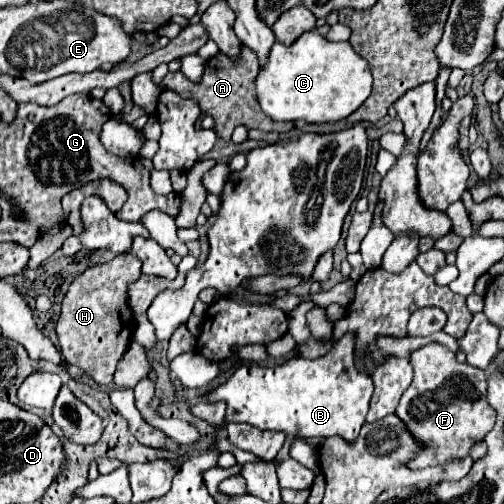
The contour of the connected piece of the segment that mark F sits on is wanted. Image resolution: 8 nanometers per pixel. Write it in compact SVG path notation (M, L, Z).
M430 342L410 354L414 380L396 408L398 418L424 444L424 450L408 464L410 468L440 466L452 458L466 456L476 440L494 426L496 412L486 402L486 374L470 364L460 364L456 354L438 342Z

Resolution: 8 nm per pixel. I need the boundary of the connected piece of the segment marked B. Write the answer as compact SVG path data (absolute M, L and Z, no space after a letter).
M352 334L338 338L326 356L308 360L294 356L280 366L242 364L220 386L204 394L202 402L224 402L228 422L246 422L262 430L280 430L292 436L342 436L354 442L366 422L374 392L372 380L354 368Z

